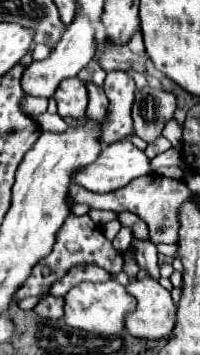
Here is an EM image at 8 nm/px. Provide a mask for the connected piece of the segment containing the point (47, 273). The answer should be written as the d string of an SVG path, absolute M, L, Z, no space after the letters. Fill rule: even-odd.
M73 213L67 217L65 225L59 229L57 233L57 241L53 247L53 253L49 257L45 257L43 261L39 261L33 267L31 277L25 281L25 285L17 291L17 297L33 297L33 295L41 295L45 291L49 291L51 283L61 279L71 267L75 265L83 265L83 263L93 263L103 267L109 273L119 273L123 269L123 255L111 245L111 241L101 233L97 233L97 225L91 221L89 215L83 217L75 217Z

